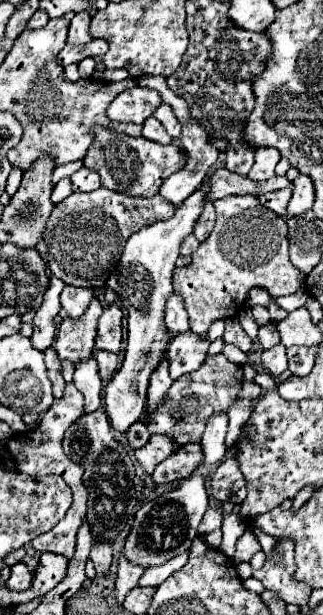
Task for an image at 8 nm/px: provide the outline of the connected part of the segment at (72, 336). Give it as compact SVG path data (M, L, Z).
M93 298L87 312L79 320L68 317L62 321L55 338L55 350L61 360L77 364L77 360L87 360L89 356L93 356L97 320L101 312L103 308L99 300Z

